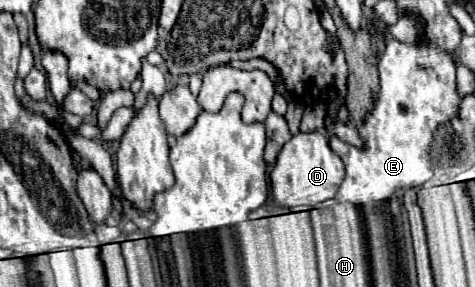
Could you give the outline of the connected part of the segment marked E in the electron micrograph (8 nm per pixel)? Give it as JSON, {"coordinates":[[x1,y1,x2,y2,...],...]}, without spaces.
{"coordinates":[[397,39,387,43,379,61,381,89,369,119,361,127,367,151,343,143,339,137,329,139,329,147,341,157,347,177,339,187,339,203,363,205,367,201,387,201,395,189,417,187,431,179,429,145,437,127,457,115,459,95,455,85,453,57,433,47,407,45]]}

